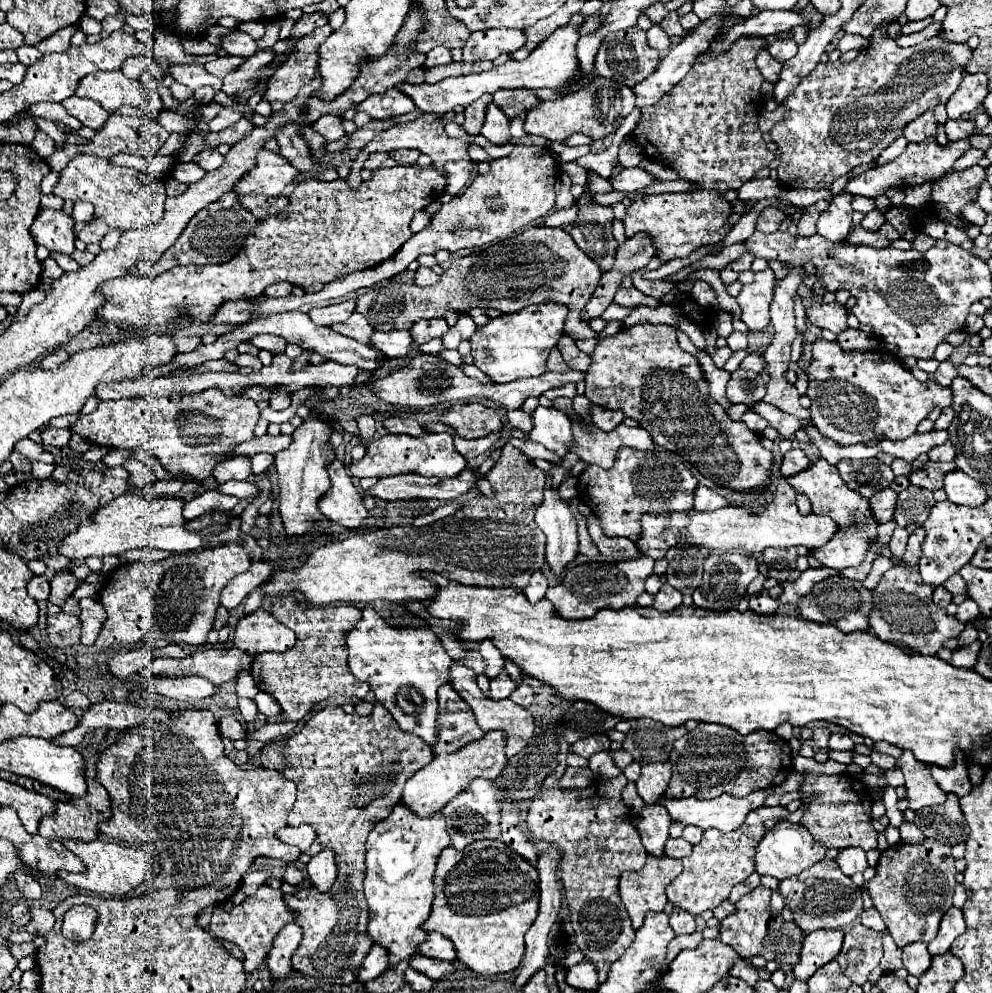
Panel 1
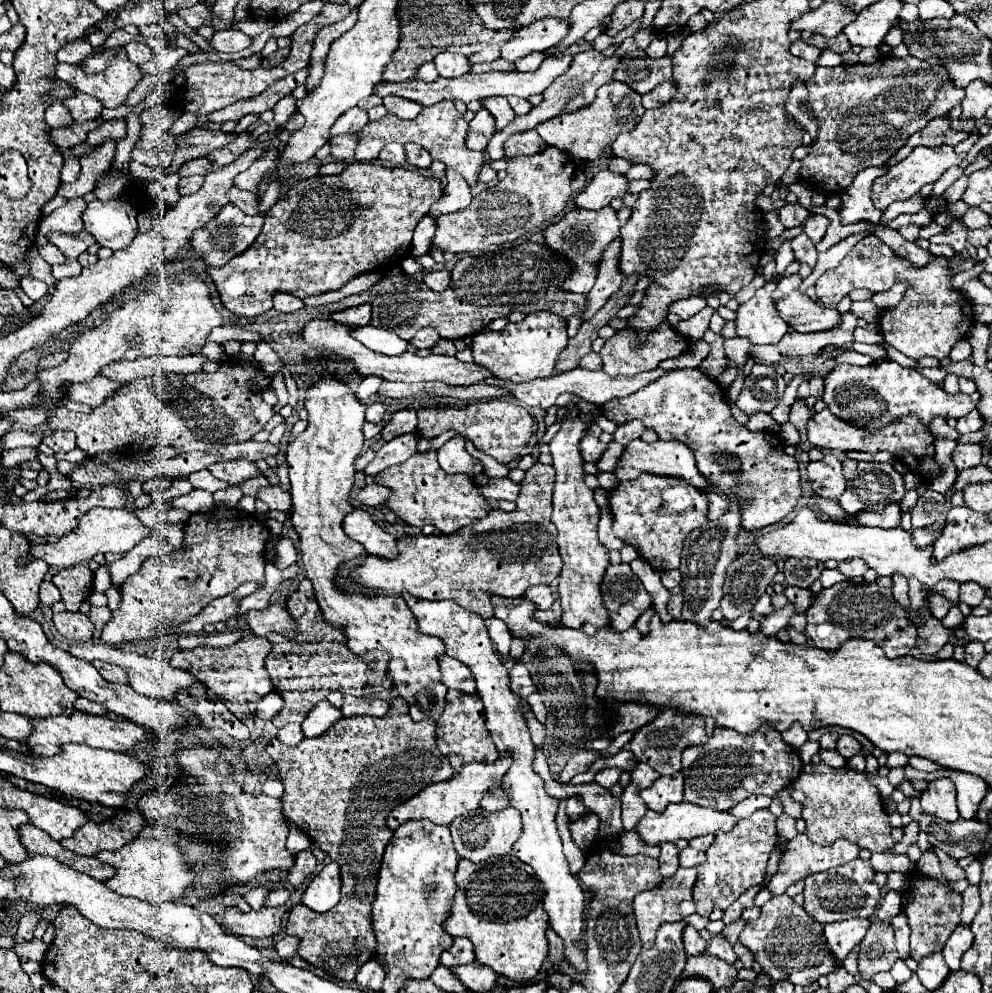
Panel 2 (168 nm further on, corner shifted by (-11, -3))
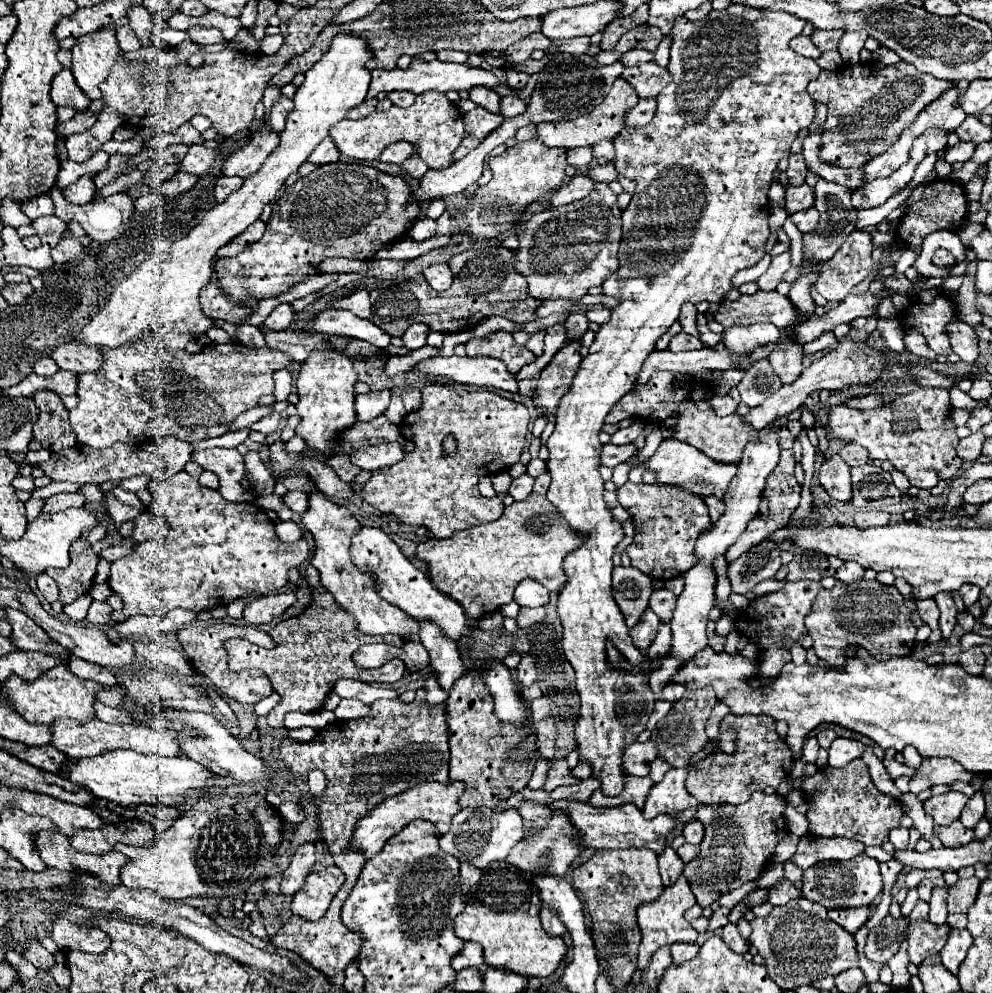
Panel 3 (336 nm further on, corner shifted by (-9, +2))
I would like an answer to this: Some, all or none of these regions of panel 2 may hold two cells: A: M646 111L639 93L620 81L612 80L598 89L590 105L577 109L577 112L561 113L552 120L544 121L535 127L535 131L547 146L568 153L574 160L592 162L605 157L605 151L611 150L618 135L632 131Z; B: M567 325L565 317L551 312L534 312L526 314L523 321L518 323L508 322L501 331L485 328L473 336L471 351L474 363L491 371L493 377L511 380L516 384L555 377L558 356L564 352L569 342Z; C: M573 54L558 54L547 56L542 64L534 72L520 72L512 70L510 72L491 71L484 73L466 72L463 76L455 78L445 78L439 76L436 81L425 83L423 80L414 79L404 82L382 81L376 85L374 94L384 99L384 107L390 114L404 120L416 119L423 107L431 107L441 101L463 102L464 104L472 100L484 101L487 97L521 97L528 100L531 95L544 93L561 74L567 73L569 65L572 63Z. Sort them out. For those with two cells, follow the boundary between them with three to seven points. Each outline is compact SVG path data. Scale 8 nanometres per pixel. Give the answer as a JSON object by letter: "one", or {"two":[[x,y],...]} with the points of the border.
{"A":"one","B":"one","C":{"two":[[383,98],[387,94],[397,95],[414,100],[423,106]]}}

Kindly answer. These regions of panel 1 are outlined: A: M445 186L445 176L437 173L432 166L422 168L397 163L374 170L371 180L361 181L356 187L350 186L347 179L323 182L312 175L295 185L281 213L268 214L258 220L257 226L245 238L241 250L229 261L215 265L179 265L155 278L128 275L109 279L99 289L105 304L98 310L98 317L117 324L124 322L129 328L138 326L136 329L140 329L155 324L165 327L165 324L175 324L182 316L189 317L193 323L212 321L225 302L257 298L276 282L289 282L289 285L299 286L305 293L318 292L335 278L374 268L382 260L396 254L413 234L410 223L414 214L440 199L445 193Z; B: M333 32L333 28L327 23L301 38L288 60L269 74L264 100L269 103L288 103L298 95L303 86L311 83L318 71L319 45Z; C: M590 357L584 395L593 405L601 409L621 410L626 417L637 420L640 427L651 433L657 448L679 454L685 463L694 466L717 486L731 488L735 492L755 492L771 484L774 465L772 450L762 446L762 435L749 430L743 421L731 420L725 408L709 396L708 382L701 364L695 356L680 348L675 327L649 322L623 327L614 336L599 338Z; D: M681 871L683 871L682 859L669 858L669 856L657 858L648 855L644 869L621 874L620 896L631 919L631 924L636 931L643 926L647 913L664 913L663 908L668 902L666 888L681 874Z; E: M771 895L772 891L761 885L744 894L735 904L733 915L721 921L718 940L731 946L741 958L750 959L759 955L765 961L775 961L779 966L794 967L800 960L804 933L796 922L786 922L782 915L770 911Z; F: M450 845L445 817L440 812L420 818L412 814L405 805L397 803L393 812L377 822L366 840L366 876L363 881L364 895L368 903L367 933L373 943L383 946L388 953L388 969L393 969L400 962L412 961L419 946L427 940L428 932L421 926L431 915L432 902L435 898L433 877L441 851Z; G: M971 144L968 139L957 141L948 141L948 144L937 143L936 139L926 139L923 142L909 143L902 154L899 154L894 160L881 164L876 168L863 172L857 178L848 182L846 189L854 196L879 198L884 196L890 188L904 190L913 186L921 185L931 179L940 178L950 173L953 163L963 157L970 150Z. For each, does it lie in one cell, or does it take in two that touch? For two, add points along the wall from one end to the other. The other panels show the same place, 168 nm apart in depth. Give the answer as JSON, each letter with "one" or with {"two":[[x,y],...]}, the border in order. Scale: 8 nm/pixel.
{"A":"one","B":"one","C":"one","D":"one","E":"one","F":"one","G":"one"}

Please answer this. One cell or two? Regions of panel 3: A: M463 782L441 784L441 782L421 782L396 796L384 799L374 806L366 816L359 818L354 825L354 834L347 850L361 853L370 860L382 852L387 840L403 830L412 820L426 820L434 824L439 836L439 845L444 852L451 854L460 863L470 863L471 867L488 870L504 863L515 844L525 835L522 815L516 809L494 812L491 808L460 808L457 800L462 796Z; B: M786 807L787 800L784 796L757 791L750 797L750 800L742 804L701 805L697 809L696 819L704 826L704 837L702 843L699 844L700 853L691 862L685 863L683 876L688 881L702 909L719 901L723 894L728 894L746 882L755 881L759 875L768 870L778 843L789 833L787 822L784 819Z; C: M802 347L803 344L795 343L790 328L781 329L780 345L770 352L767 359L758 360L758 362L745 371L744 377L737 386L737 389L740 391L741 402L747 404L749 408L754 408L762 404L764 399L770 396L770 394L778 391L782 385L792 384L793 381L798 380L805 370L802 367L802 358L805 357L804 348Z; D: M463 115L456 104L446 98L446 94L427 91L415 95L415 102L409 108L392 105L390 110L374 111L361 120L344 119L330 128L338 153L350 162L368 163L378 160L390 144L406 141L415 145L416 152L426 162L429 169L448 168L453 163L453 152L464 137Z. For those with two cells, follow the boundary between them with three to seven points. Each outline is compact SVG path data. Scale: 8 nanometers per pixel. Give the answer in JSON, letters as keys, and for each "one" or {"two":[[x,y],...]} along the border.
{"A":{"two":[[460,808],[451,818],[449,829],[439,837]]},"B":"one","C":{"two":[[767,358],[767,362],[782,384]]},"D":"one"}

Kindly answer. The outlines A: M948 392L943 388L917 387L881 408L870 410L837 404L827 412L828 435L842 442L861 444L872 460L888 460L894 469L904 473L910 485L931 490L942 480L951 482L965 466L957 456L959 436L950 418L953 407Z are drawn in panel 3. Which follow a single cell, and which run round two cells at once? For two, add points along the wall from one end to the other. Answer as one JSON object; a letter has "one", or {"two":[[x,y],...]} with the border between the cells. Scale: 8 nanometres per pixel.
{"A":"one"}

